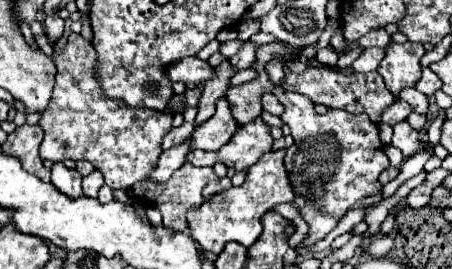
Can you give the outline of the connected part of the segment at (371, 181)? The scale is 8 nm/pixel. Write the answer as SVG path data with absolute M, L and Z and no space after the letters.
M274 88L274 96L284 104L284 114L280 116L284 124L290 126L292 136L294 136L294 144L286 150L286 170L290 176L290 182L294 186L296 192L296 200L292 202L292 206L304 216L304 220L310 226L310 234L308 238L298 246L312 246L314 242L322 240L328 232L332 232L338 224L338 220L362 198L378 194L382 190L382 184L378 182L378 176L382 174L382 170L386 170L390 166L386 154L384 154L384 146L378 138L378 126L372 124L368 120L366 114L348 114L344 110L328 110L324 116L318 116L314 112L314 104L306 98L300 96L296 92L284 90L284 88Z

